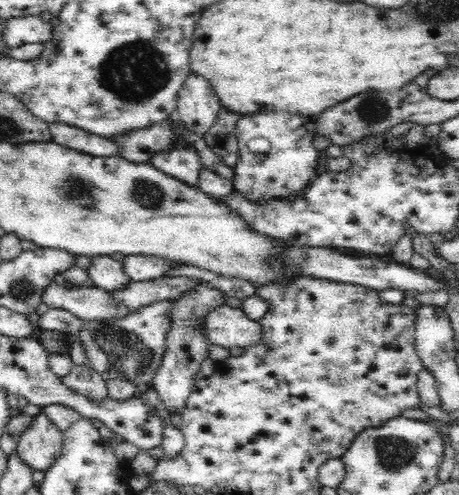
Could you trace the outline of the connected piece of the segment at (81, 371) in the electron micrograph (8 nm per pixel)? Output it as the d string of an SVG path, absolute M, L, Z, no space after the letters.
M87 364L83 366L73 365L72 371L61 379L68 388L79 393L92 403L104 403L106 399L110 398L106 381L102 374L90 369Z

